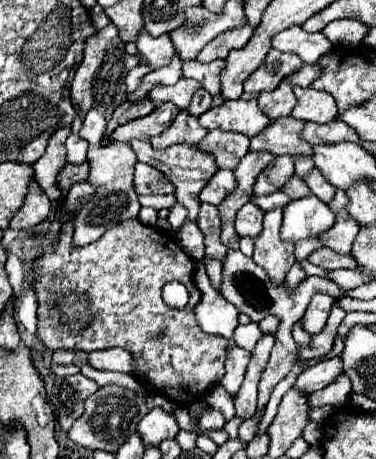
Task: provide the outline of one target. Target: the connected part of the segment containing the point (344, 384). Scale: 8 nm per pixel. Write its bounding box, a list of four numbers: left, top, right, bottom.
[310,376,352,408]

